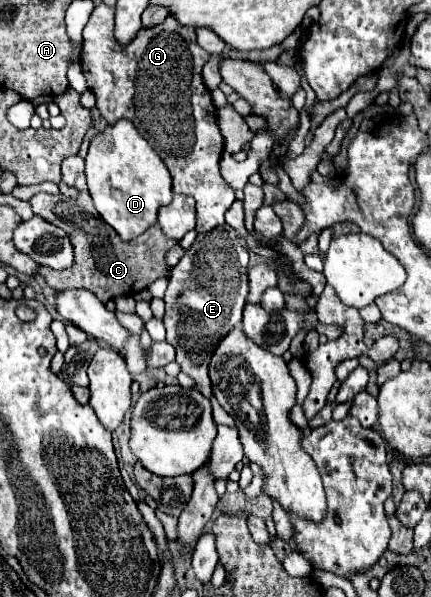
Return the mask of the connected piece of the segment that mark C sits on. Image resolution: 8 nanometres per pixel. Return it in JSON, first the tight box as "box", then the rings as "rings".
{"box":[31,155,177,303],"rings":[[[73,155],[67,157],[61,165],[63,171],[63,181],[69,187],[75,187],[79,191],[77,199],[65,197],[61,193],[57,195],[47,195],[47,193],[37,193],[31,199],[33,213],[47,219],[49,223],[61,227],[67,231],[73,249],[75,249],[75,263],[71,269],[65,271],[53,271],[47,267],[39,267],[41,277],[47,281],[49,287],[55,291],[59,289],[89,289],[99,297],[101,303],[107,303],[109,299],[117,295],[135,295],[143,289],[147,289],[155,279],[165,277],[169,279],[169,267],[165,265],[165,253],[177,245],[177,241],[167,241],[163,237],[163,231],[159,225],[153,225],[147,229],[143,235],[139,235],[133,241],[121,241],[119,235],[101,219],[101,215],[93,209],[93,201],[89,197],[87,185],[85,185],[85,173],[83,173],[83,157]]]}

